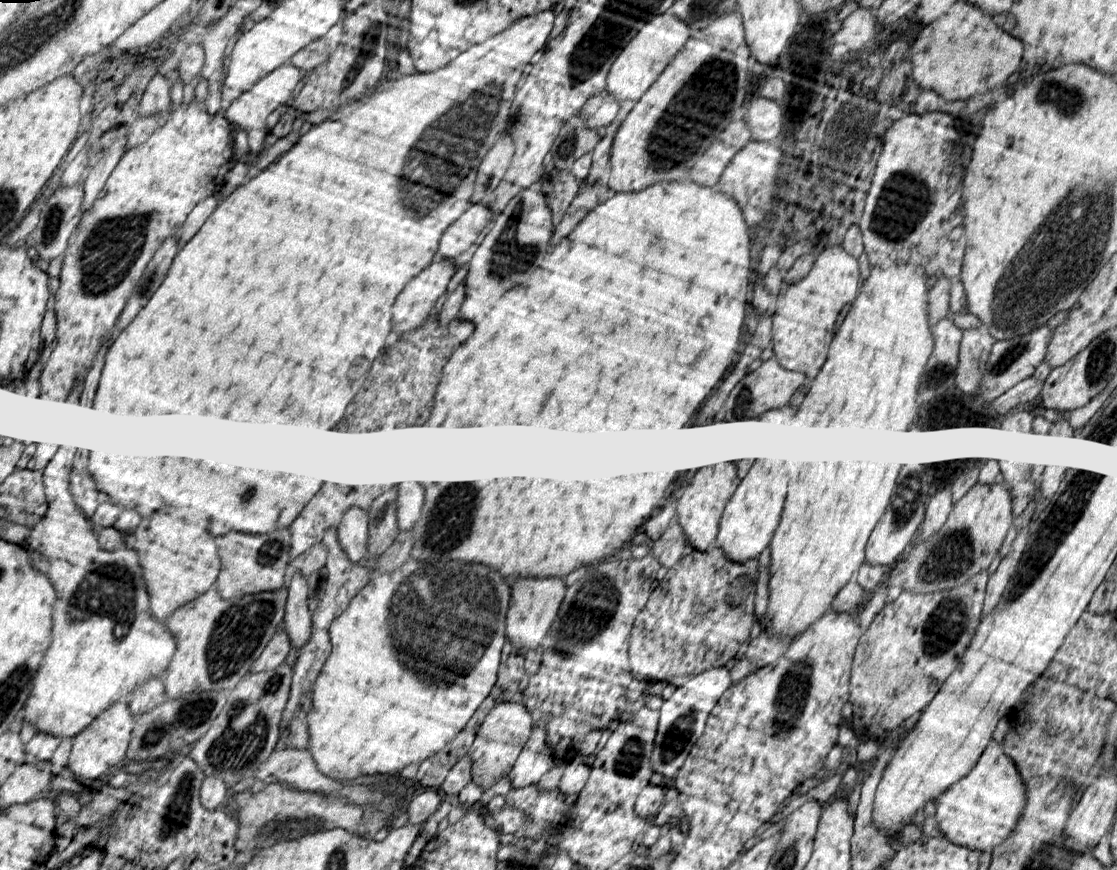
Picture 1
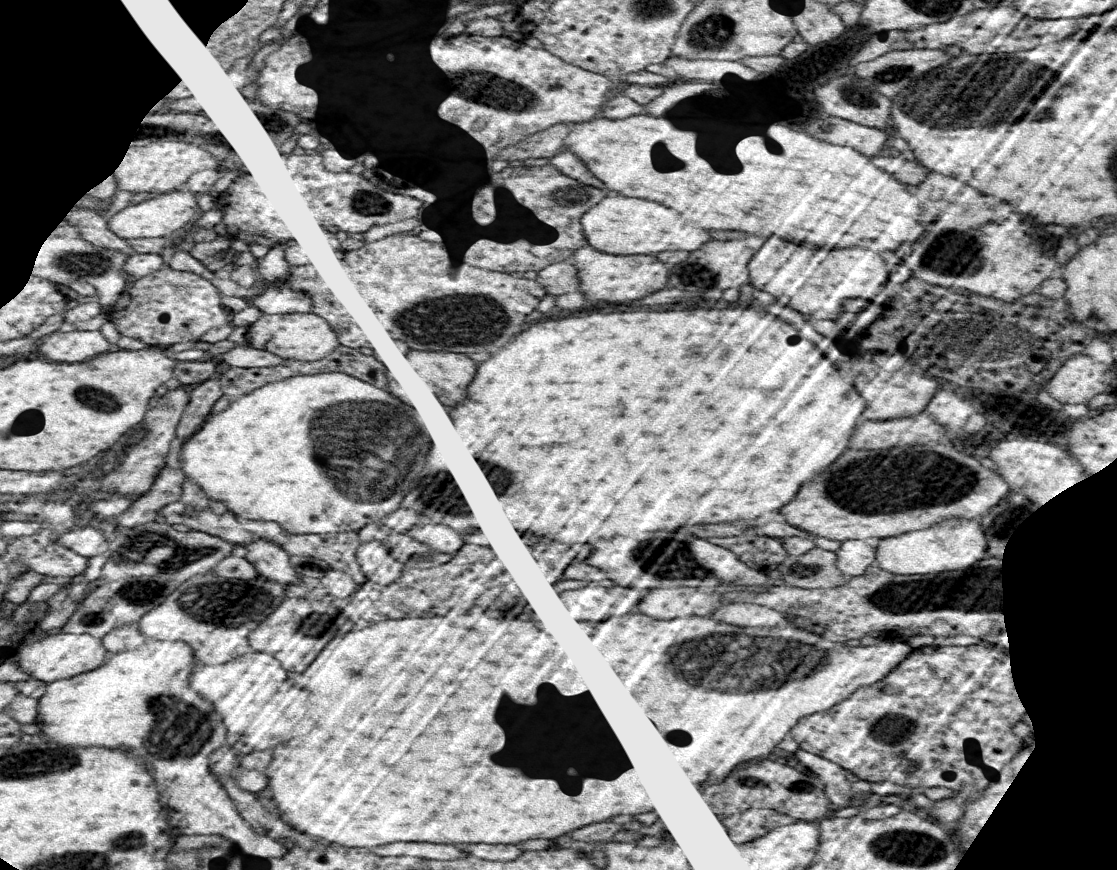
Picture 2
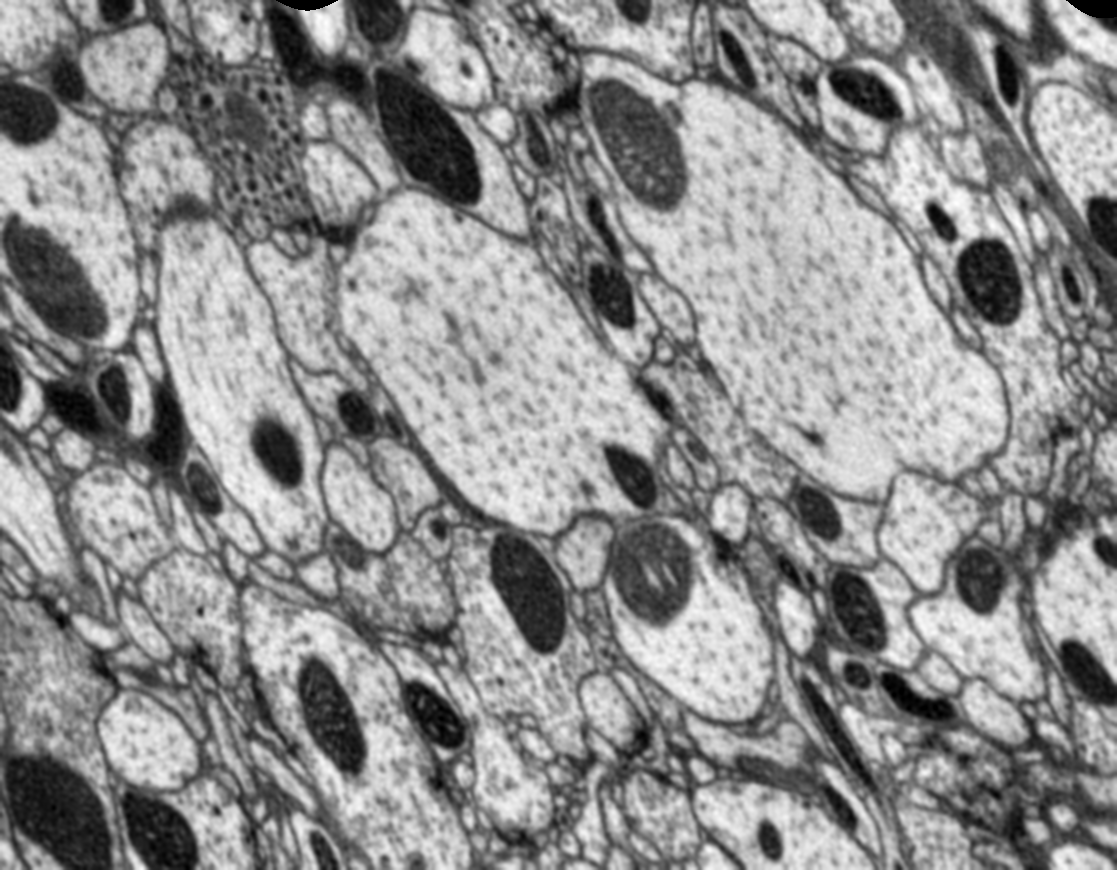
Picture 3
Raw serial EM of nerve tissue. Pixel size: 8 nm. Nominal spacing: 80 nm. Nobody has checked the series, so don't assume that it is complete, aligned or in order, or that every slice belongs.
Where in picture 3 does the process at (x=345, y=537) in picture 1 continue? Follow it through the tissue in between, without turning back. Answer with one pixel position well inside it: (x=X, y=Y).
(x=730, y=513)

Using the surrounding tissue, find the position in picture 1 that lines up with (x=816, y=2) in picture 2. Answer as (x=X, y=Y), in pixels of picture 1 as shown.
(x=1041, y=480)

